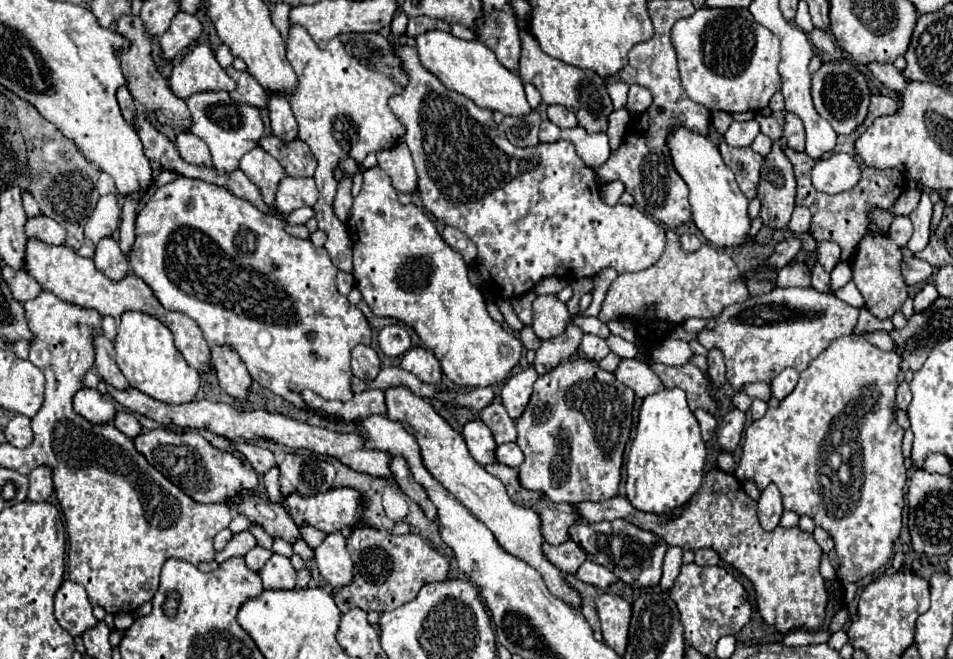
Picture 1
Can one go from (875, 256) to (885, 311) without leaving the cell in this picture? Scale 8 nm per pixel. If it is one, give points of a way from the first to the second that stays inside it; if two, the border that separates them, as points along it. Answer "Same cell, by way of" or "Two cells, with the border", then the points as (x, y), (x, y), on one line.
Same cell, by way of (881, 271)

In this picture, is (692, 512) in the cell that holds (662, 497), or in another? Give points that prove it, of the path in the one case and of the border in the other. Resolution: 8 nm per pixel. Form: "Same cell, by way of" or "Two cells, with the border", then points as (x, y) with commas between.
Two cells, with the border (680, 510), (684, 504), (687, 504), (692, 499), (692, 496), (696, 495), (705, 475)

